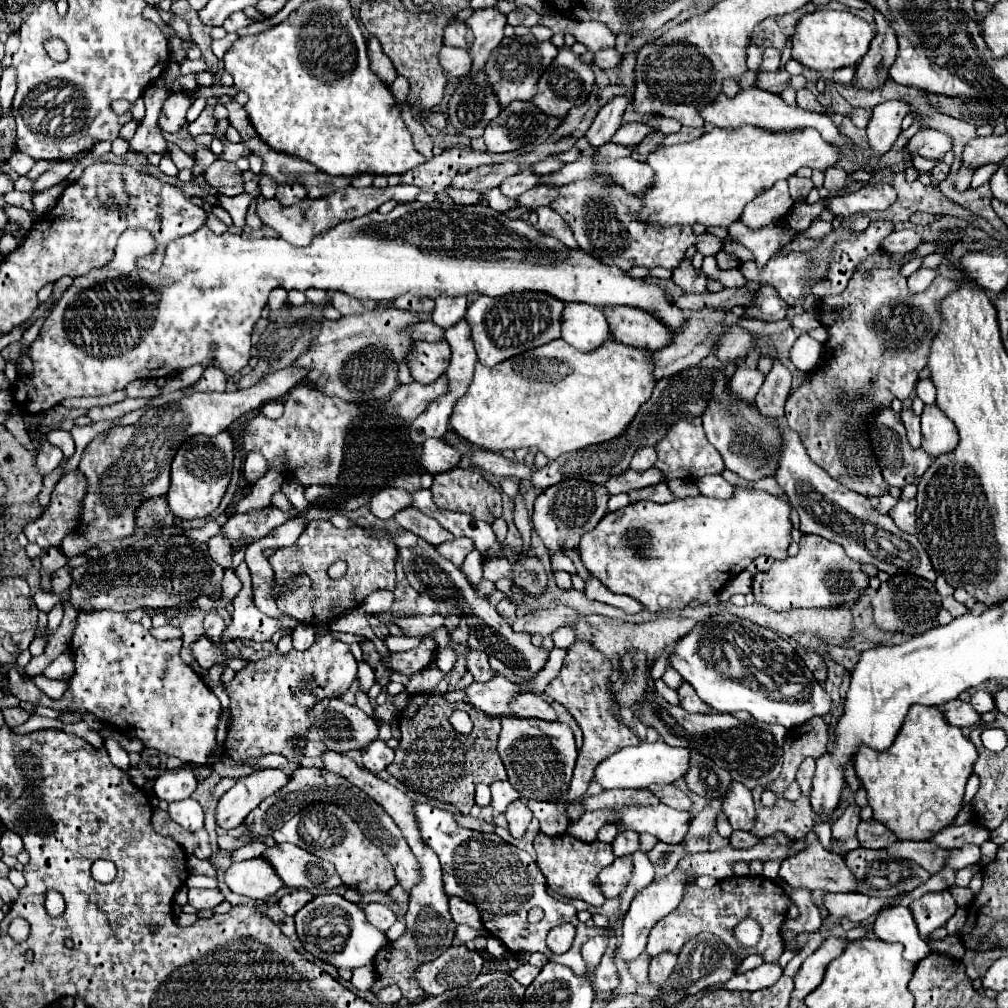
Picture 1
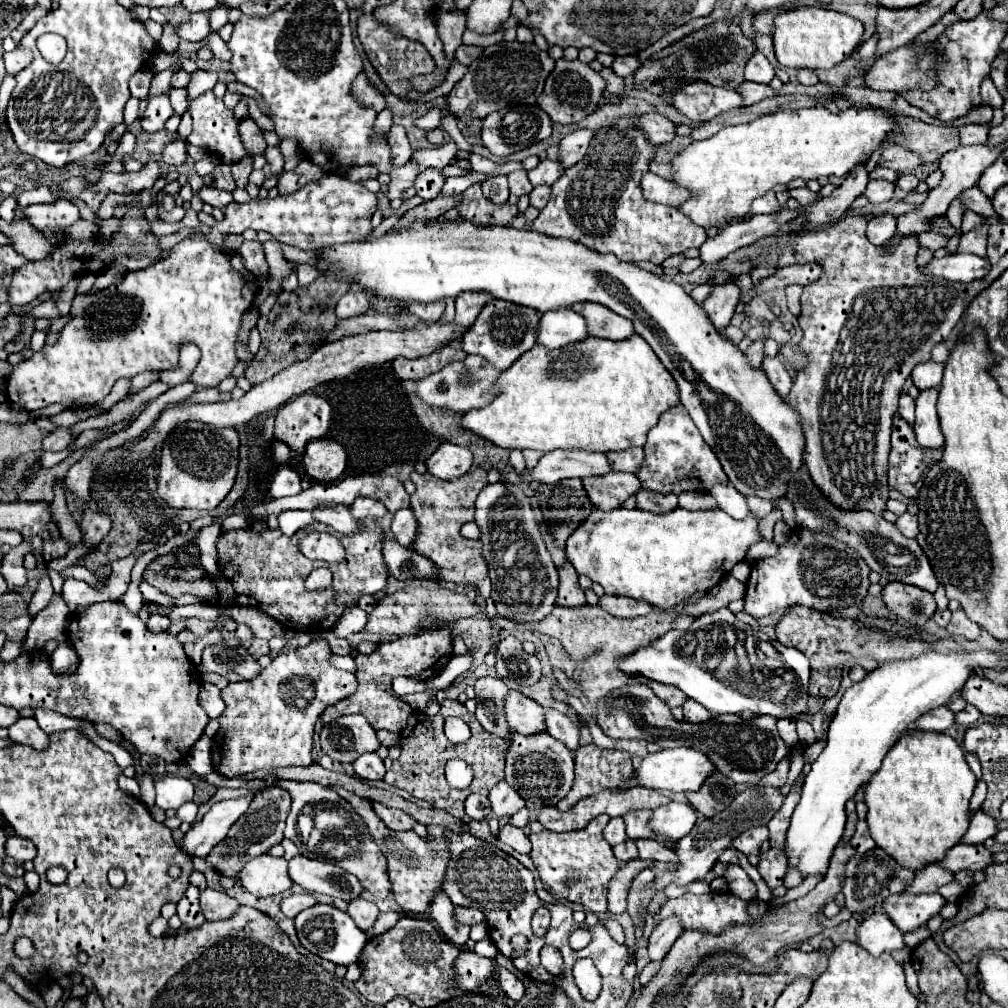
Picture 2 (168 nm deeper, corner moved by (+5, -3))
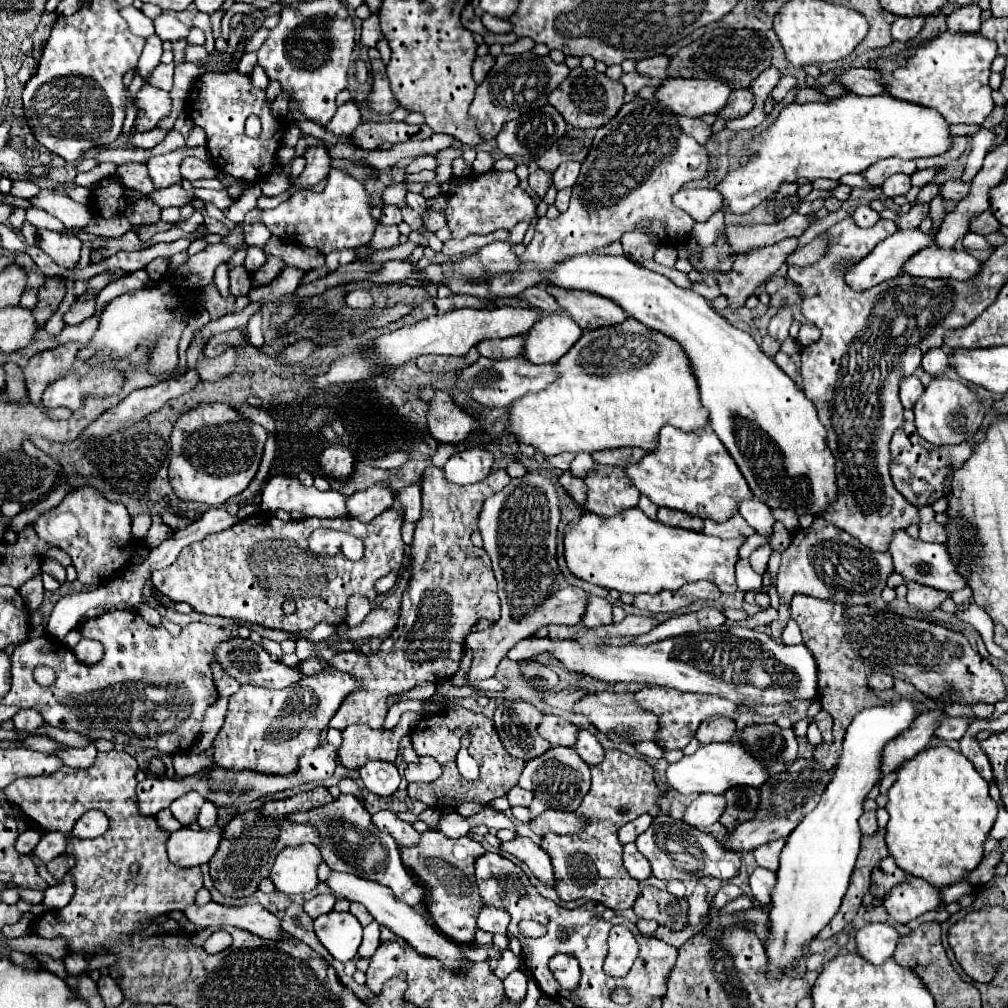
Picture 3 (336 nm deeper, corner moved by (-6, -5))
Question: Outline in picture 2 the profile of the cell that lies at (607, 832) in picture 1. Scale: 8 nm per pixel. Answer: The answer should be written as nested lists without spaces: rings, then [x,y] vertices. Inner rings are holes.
[[[612,818],[608,822],[608,826],[604,828],[604,840],[614,846],[614,844],[620,844],[620,842],[626,842],[626,832],[624,832],[624,820],[622,818]]]

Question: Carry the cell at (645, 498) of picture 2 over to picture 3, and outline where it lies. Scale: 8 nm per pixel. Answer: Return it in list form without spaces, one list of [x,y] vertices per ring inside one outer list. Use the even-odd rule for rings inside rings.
[[[659,508],[657,510],[657,518],[663,524],[671,524],[671,526],[679,526],[679,528],[697,528],[697,530],[703,530],[703,520],[699,516],[683,512],[683,510]]]

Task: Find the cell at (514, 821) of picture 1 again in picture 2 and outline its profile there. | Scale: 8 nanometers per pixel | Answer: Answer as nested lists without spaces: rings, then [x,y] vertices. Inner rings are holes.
[[[506,824],[506,826],[500,830],[498,838],[500,838],[504,844],[508,844],[512,850],[516,850],[518,854],[530,854],[530,850],[532,850],[530,840],[528,840],[528,836],[524,834],[522,828],[516,828],[516,826]]]

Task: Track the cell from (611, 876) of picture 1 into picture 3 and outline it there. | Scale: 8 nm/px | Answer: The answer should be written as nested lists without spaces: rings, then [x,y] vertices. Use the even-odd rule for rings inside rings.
[[[643,886],[633,910],[637,918],[655,920],[661,926],[669,926],[673,930],[683,930],[687,926],[687,900],[679,900],[677,896],[655,886]]]

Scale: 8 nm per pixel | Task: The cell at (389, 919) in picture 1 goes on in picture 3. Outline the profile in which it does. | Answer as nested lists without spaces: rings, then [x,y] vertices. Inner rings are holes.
[[[353,902],[349,912],[351,912],[351,914],[353,914],[353,916],[363,924],[363,926],[367,926],[367,924],[371,924],[371,922],[373,922],[373,916],[363,908],[363,904],[355,904],[355,902]]]

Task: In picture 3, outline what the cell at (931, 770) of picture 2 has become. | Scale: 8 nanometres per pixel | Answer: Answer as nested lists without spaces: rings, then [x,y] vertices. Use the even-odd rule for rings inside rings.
[[[949,746],[925,748],[915,754],[911,760],[905,760],[897,770],[897,780],[887,792],[889,824],[885,832],[885,842],[889,854],[895,858],[895,864],[907,872],[909,876],[923,878],[935,888],[943,888],[955,884],[963,878],[967,870],[973,870],[983,858],[983,840],[987,838],[991,824],[997,816],[997,804],[989,796],[989,784],[975,770],[973,762],[969,762],[959,750]]]

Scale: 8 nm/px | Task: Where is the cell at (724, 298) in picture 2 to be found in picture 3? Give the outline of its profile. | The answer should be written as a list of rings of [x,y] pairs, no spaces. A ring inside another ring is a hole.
[[[785,238],[785,240],[781,240],[781,242],[773,244],[773,246],[753,248],[751,252],[737,254],[731,272],[727,272],[727,274],[717,274],[717,284],[719,284],[719,288],[721,288],[721,294],[729,300],[729,310],[739,310],[739,308],[743,308],[745,302],[747,302],[747,298],[779,270],[779,266],[787,260],[787,256],[789,256],[795,248],[797,248],[797,238]]]

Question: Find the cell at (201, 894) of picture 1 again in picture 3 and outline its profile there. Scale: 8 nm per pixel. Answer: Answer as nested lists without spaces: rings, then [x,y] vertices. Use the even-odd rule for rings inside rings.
[[[211,900],[205,906],[189,906],[185,910],[185,916],[191,924],[199,926],[235,926],[261,938],[281,936],[279,920],[259,904],[225,906]]]

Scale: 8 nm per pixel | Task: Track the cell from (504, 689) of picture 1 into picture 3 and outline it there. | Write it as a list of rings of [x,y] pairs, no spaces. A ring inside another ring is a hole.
[[[543,714],[537,732],[541,738],[551,742],[553,746],[575,746],[577,726],[567,722],[563,716]]]

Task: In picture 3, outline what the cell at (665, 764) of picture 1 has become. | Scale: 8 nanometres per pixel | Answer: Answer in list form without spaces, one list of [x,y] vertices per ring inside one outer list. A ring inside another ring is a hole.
[[[711,742],[703,744],[695,754],[683,756],[679,762],[669,764],[665,776],[667,784],[679,794],[723,794],[727,788],[739,784],[759,788],[759,784],[767,780],[767,768],[755,764],[755,760],[751,760],[751,756],[747,756],[747,752],[743,752],[743,748],[735,742]]]

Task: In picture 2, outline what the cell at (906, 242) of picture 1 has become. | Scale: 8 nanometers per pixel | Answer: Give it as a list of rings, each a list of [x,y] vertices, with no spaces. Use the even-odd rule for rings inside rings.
[[[928,232],[928,234],[918,236],[918,244],[926,246],[926,248],[930,248],[934,252],[938,248],[944,248],[948,244],[948,238],[942,236],[942,234],[936,234],[936,232]]]

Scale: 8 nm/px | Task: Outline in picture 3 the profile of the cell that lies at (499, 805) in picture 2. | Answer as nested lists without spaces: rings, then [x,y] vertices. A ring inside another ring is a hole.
[[[515,786],[507,792],[507,800],[511,806],[529,806],[533,800],[533,792],[527,792],[527,790]]]

